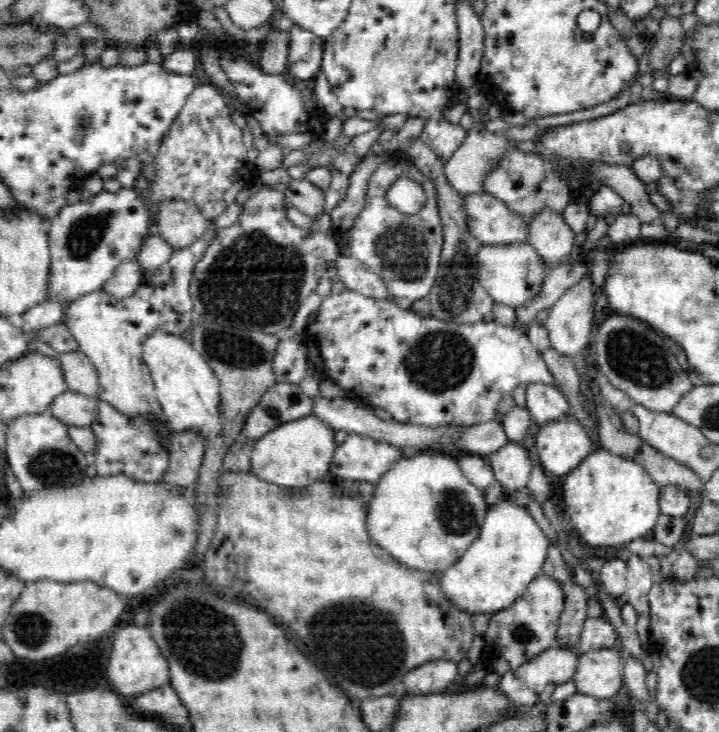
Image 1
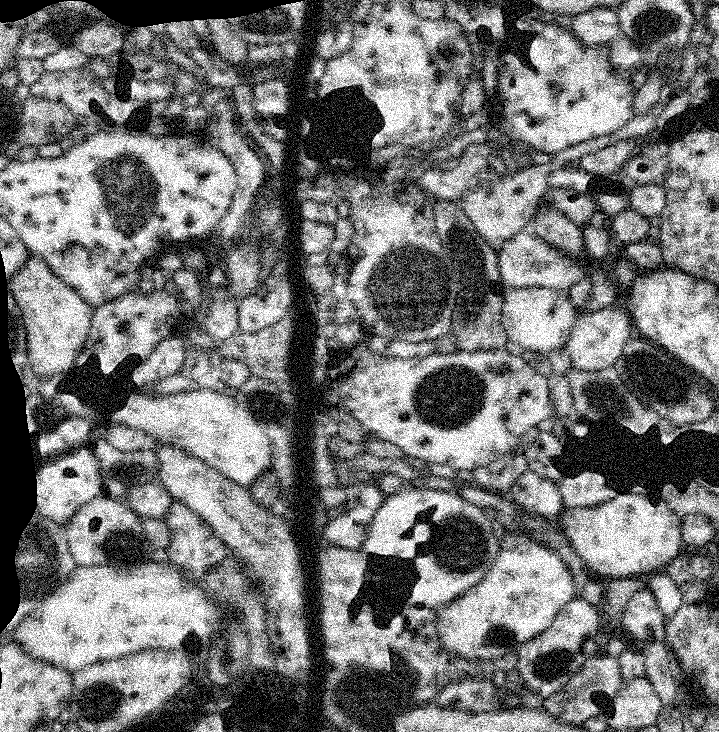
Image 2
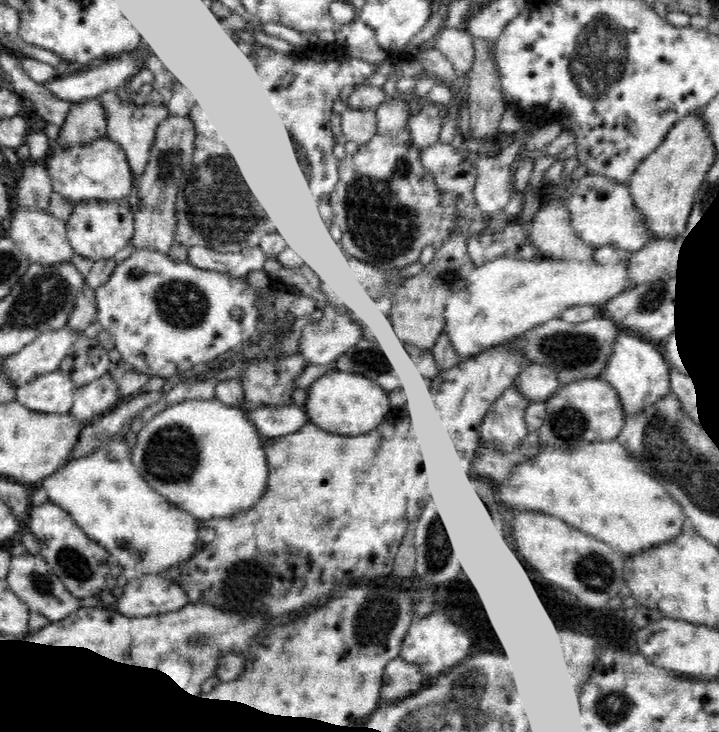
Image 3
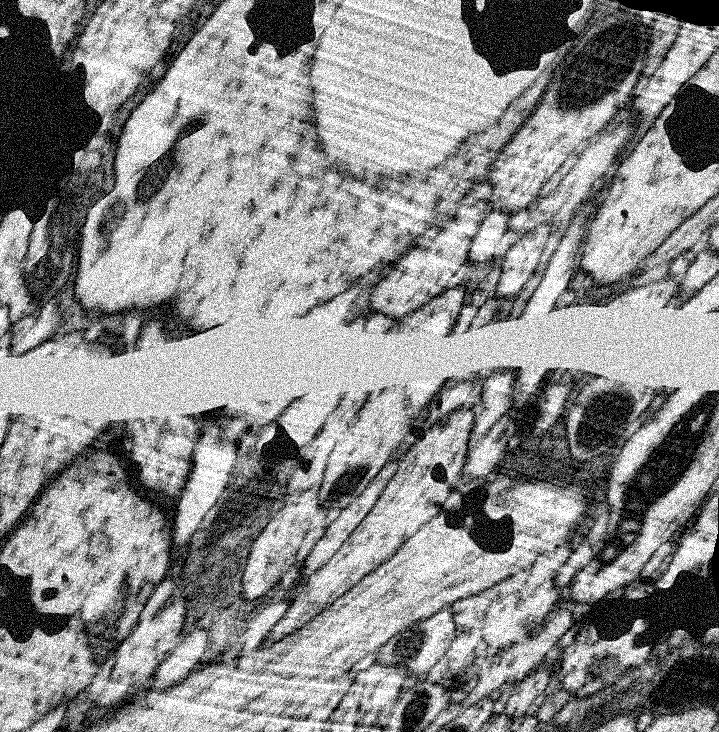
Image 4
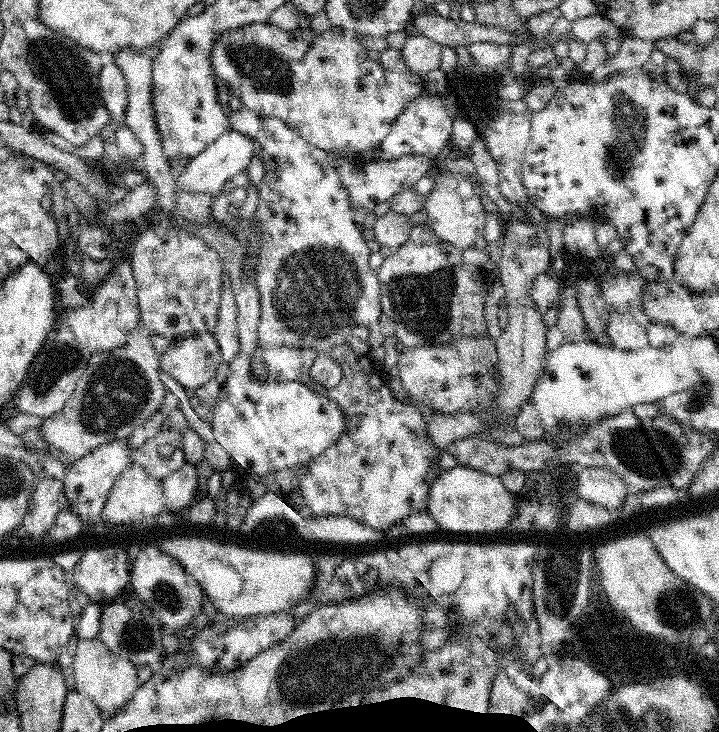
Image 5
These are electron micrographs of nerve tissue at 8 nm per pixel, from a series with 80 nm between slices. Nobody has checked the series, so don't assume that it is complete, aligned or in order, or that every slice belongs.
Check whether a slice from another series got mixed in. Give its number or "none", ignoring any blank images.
4

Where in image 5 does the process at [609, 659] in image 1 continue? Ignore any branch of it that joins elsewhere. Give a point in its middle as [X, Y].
[110, 683]

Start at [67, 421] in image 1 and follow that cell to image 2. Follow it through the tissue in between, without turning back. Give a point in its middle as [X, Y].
[152, 501]

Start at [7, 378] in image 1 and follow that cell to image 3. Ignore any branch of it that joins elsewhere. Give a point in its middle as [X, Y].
[640, 376]

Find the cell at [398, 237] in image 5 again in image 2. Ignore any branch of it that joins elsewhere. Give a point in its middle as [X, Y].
[313, 237]

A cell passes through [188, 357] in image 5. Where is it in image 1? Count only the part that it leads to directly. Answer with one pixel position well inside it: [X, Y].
[514, 275]

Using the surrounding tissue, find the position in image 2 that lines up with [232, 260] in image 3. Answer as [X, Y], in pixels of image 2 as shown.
[397, 355]

